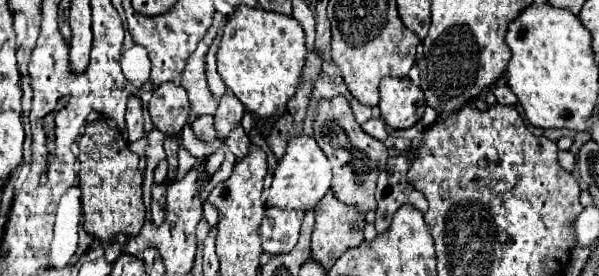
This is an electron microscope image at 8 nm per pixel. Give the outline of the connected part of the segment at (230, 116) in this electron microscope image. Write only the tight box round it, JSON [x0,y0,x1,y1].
[215,92,245,140]

